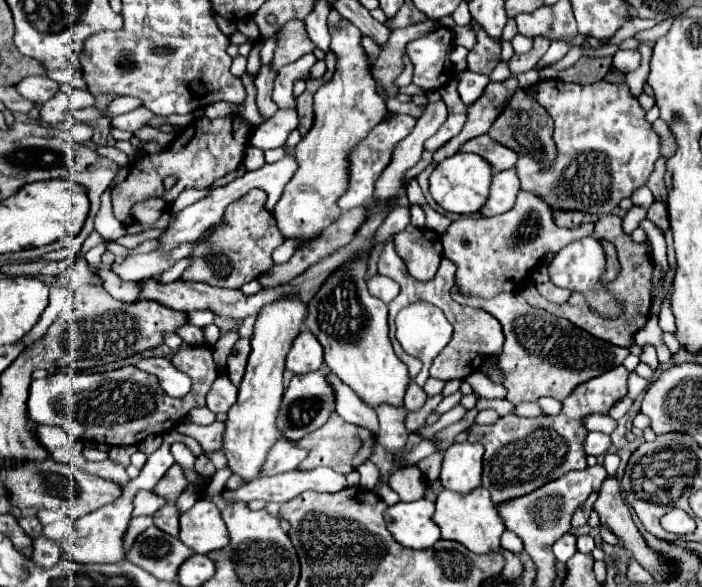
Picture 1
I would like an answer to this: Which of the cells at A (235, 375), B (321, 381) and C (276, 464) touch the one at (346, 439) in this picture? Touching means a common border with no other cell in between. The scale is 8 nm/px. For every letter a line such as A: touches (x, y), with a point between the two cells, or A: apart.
A: apart
B: touches (317, 428)
C: touches (307, 455)

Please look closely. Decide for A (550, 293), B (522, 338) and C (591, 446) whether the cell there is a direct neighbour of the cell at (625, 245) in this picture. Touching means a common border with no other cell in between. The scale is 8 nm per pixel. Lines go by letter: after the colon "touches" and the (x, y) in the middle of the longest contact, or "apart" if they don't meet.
A: touches (548, 300)
B: touches (571, 322)
C: apart

